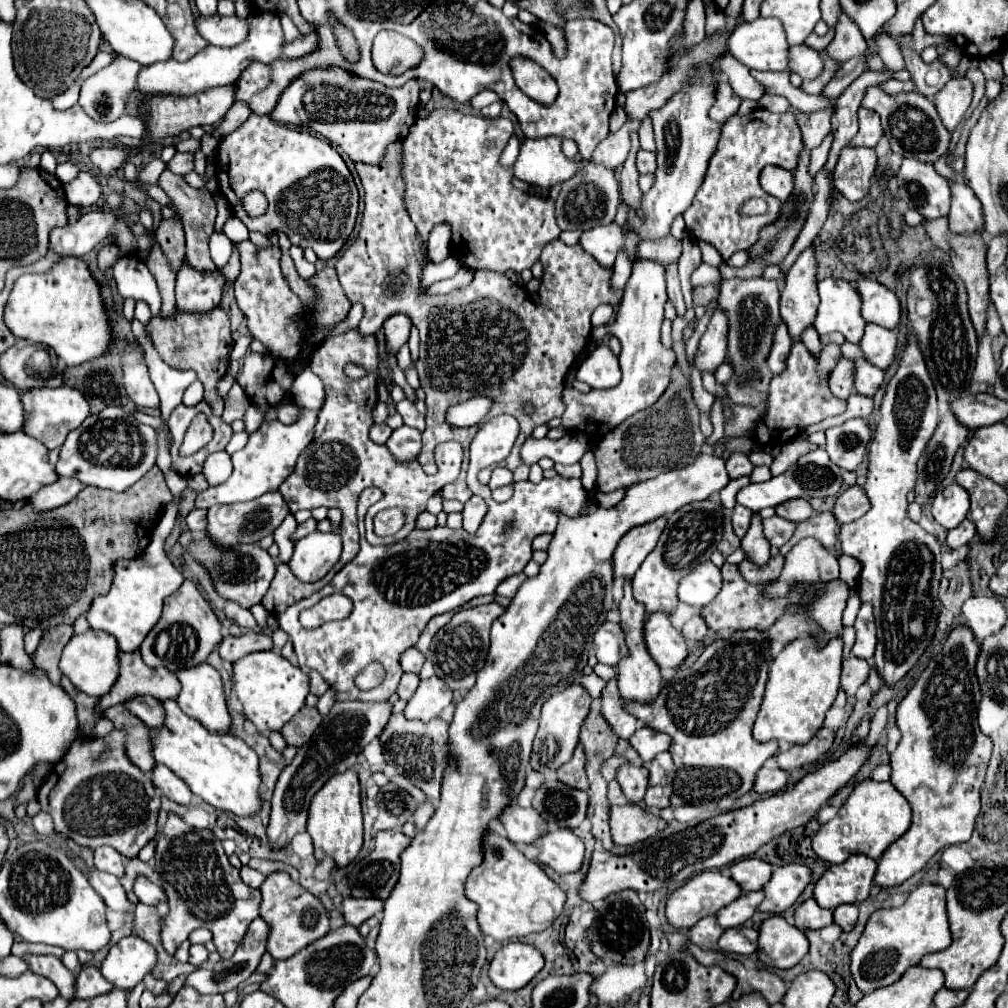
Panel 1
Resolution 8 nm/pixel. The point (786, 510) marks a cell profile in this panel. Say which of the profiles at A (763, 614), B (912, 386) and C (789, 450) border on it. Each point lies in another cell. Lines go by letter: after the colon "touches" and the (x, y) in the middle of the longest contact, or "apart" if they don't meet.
A: apart
B: apart
C: apart

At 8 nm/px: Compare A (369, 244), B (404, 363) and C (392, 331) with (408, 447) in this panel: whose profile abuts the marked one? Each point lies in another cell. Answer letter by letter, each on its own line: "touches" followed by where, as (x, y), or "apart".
A: touches (421, 445)
B: apart
C: apart

